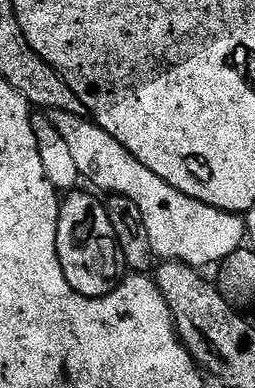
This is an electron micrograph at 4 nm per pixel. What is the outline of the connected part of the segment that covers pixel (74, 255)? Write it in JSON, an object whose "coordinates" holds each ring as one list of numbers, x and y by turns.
{"coordinates":[[75,190,58,205,58,225,56,226,56,250,60,258,60,266,64,270,64,278,68,278,68,286,88,298,107,296,120,283,120,253,116,242,116,230,112,230,112,222,108,222,108,210,105,203,93,191]]}

